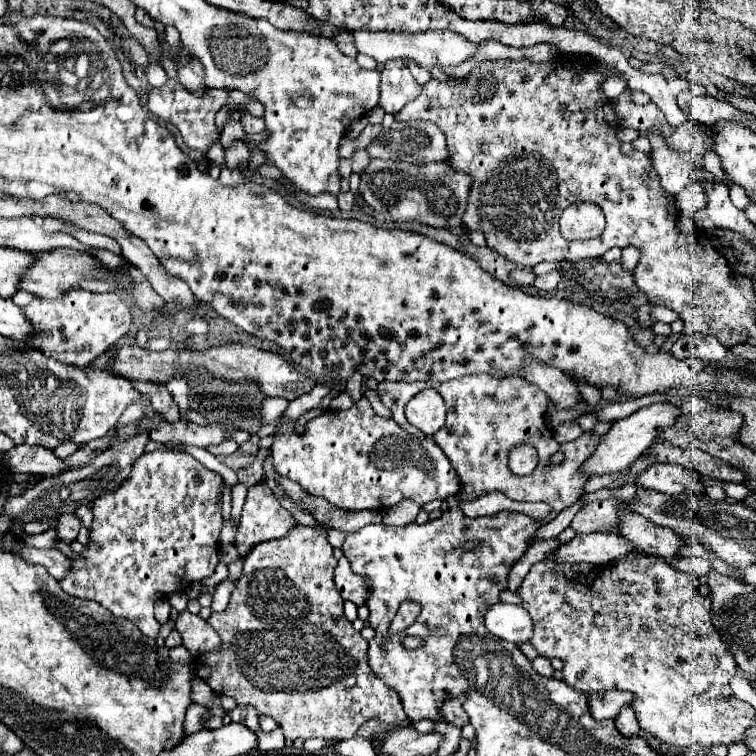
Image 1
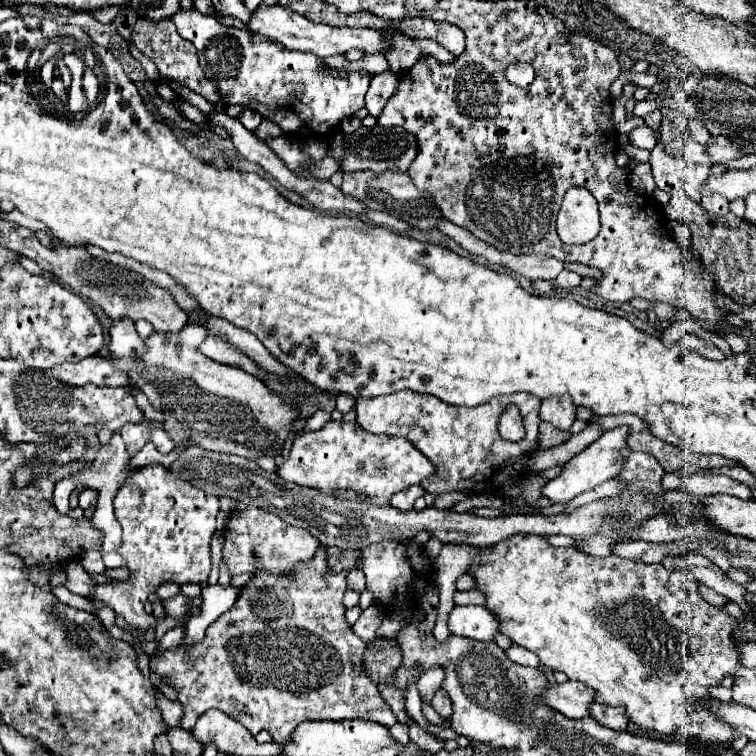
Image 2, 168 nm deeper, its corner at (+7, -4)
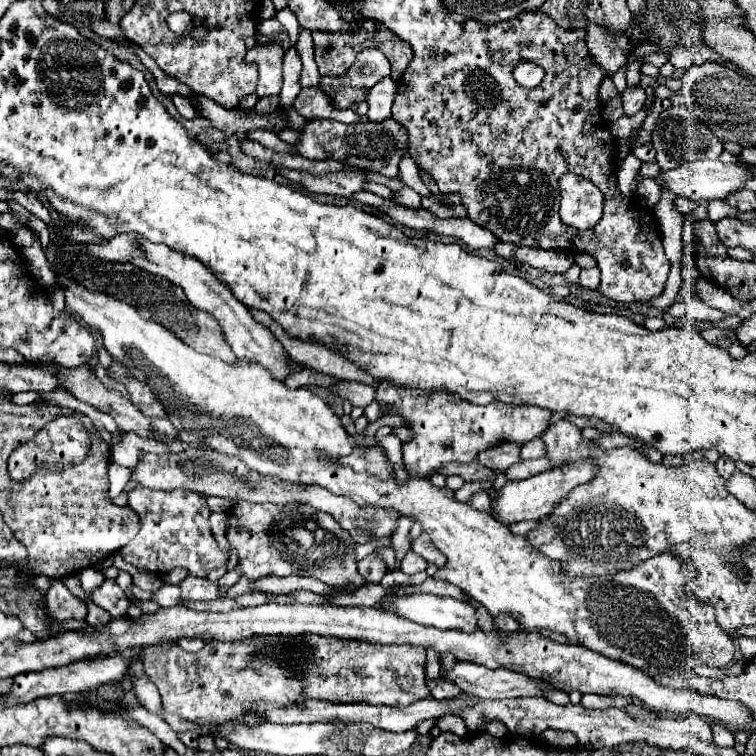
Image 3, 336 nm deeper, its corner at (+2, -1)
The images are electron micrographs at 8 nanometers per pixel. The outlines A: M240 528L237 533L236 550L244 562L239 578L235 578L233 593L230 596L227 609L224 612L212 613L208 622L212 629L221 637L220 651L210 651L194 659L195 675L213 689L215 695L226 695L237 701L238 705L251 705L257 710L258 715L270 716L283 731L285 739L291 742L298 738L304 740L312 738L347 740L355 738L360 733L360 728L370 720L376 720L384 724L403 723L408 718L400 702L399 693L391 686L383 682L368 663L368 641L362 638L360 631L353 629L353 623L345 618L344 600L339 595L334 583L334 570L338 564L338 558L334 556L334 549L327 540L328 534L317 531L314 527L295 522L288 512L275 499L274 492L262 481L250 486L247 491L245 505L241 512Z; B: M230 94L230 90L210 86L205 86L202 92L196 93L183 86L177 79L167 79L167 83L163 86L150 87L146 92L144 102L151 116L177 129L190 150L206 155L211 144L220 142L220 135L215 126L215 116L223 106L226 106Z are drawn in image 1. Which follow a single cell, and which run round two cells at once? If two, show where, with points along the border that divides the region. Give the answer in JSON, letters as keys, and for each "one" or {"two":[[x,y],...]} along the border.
{"A":{"two":[[296,524],[283,536],[259,542],[243,557]]},"B":"one"}

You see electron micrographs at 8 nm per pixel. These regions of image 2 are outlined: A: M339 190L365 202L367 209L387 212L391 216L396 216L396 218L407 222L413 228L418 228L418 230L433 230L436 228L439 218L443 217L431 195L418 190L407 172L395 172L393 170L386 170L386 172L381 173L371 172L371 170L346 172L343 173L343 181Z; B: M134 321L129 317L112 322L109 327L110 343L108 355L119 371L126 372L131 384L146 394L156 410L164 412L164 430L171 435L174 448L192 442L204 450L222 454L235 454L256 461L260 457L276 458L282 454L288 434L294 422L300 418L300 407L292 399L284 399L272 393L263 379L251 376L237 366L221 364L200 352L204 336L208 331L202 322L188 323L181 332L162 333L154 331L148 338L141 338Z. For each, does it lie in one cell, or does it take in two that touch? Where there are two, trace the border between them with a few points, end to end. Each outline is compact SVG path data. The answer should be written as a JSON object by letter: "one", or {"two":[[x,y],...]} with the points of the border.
{"A":"one","B":"one"}

